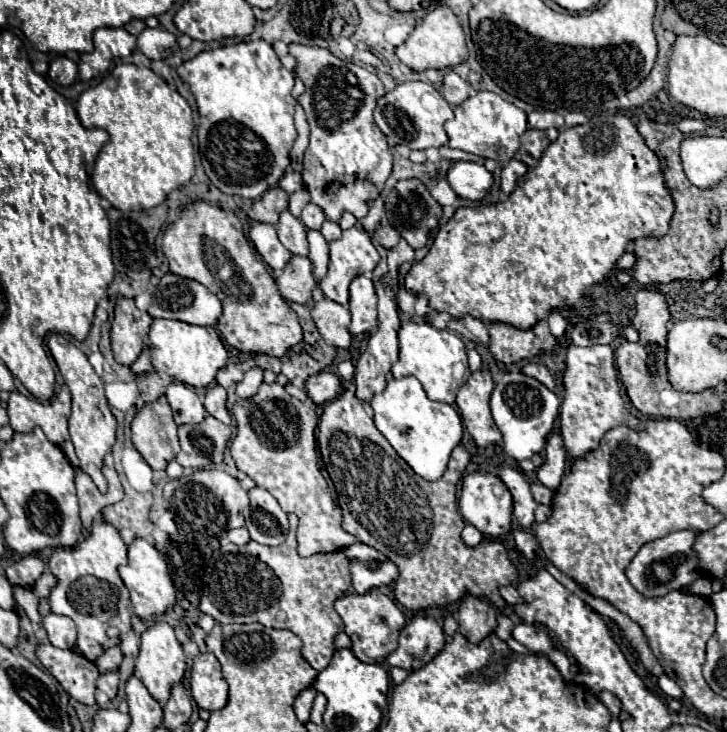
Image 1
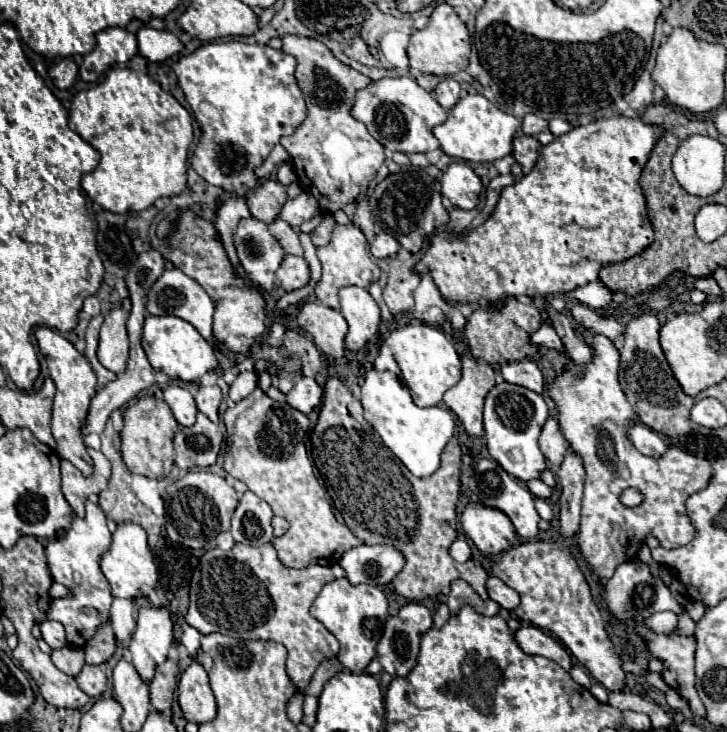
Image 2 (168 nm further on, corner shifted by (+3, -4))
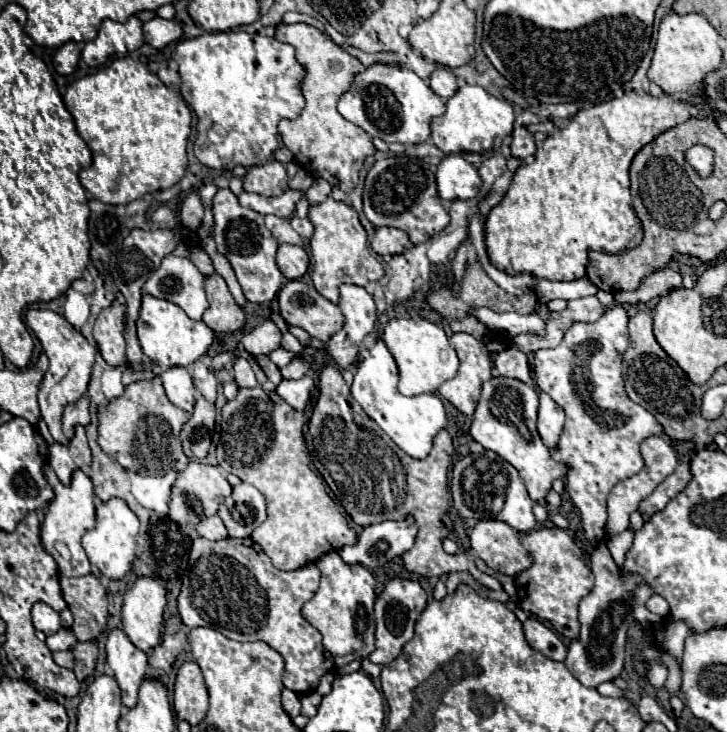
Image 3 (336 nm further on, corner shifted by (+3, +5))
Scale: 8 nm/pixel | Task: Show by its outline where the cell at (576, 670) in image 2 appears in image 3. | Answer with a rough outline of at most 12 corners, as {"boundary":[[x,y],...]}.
{"boundary":[[594,548],[566,668],[588,688],[624,668],[632,622],[662,626],[654,590]]}

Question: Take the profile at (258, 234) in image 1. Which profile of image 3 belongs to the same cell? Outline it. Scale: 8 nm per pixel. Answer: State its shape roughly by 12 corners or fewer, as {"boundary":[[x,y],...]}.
{"boundary":[[230,190],[214,196],[216,246],[248,302],[280,286],[278,240]]}

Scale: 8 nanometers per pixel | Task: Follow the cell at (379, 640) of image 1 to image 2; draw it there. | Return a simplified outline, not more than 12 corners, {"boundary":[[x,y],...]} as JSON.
{"boundary":[[328,583],[310,607],[340,643],[338,661],[364,673],[388,601],[374,585]]}

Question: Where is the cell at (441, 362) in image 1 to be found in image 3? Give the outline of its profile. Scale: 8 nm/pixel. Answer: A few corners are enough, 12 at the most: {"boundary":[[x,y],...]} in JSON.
{"boundary":[[394,318],[382,340],[404,396],[436,392],[458,372],[442,326]]}

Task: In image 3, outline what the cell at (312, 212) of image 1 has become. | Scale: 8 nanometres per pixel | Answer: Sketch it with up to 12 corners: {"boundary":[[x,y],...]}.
{"boundary":[[306,190],[266,198],[242,192],[240,204],[260,214],[292,218]]}

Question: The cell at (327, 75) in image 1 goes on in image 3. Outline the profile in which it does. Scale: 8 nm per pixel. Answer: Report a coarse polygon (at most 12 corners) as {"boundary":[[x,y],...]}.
{"boundary":[[278,24],[308,72],[278,124],[308,174],[352,192],[376,146],[336,102],[364,70],[308,24]]}

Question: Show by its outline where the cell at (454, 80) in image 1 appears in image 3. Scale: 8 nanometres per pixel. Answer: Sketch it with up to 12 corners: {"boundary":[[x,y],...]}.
{"boundary":[[436,68],[430,74],[430,88],[448,100],[458,84],[450,68]]}

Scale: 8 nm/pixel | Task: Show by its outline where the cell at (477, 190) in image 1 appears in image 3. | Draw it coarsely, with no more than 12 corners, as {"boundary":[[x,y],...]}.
{"boundary":[[460,154],[436,170],[442,200],[468,200],[480,190],[478,170]]}

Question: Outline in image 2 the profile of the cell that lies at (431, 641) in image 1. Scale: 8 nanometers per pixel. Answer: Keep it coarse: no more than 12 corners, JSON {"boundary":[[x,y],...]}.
{"boundary":[[406,603],[386,619],[366,673],[406,677],[430,609]]}

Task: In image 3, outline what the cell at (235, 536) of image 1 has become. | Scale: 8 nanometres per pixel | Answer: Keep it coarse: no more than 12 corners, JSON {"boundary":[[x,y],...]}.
{"boundary":[[218,516],[196,526],[208,540],[228,538],[226,526]]}

